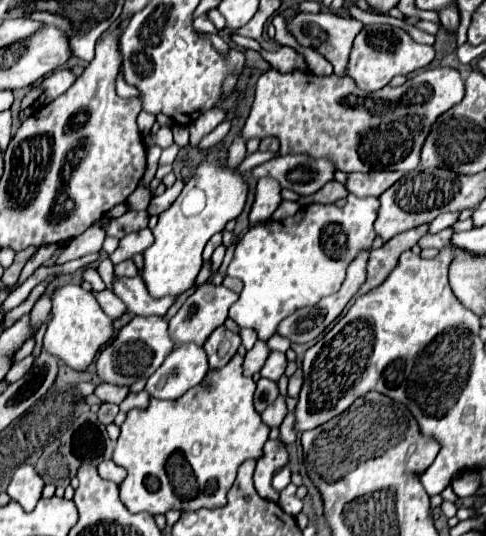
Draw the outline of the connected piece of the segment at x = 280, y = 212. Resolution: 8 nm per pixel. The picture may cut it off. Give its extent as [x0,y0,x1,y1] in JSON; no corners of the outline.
[272,200,298,220]

